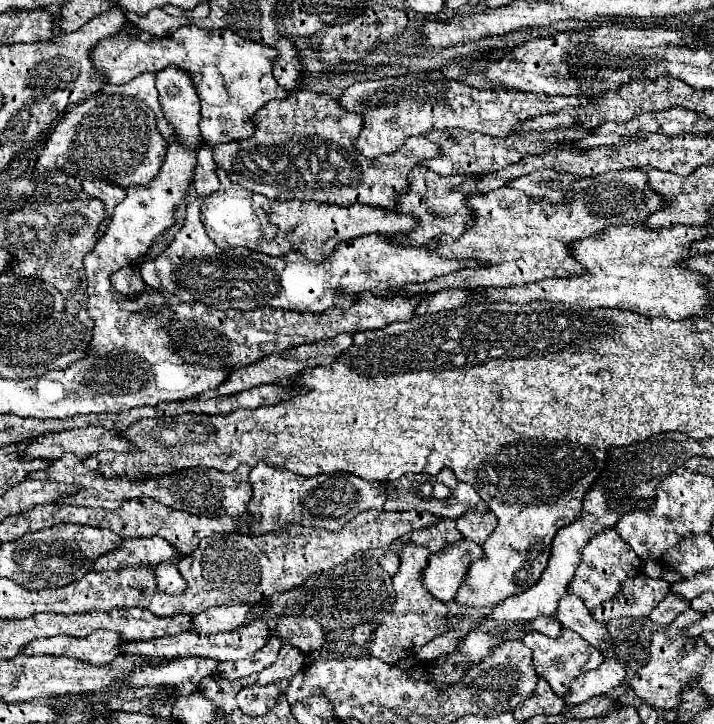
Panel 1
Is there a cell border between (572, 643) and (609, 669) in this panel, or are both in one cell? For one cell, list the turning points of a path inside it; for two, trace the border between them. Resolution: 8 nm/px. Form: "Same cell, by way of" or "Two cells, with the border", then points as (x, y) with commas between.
Two cells, with the border (562, 697), (568, 693), (570, 684), (578, 676), (594, 670), (605, 659)

